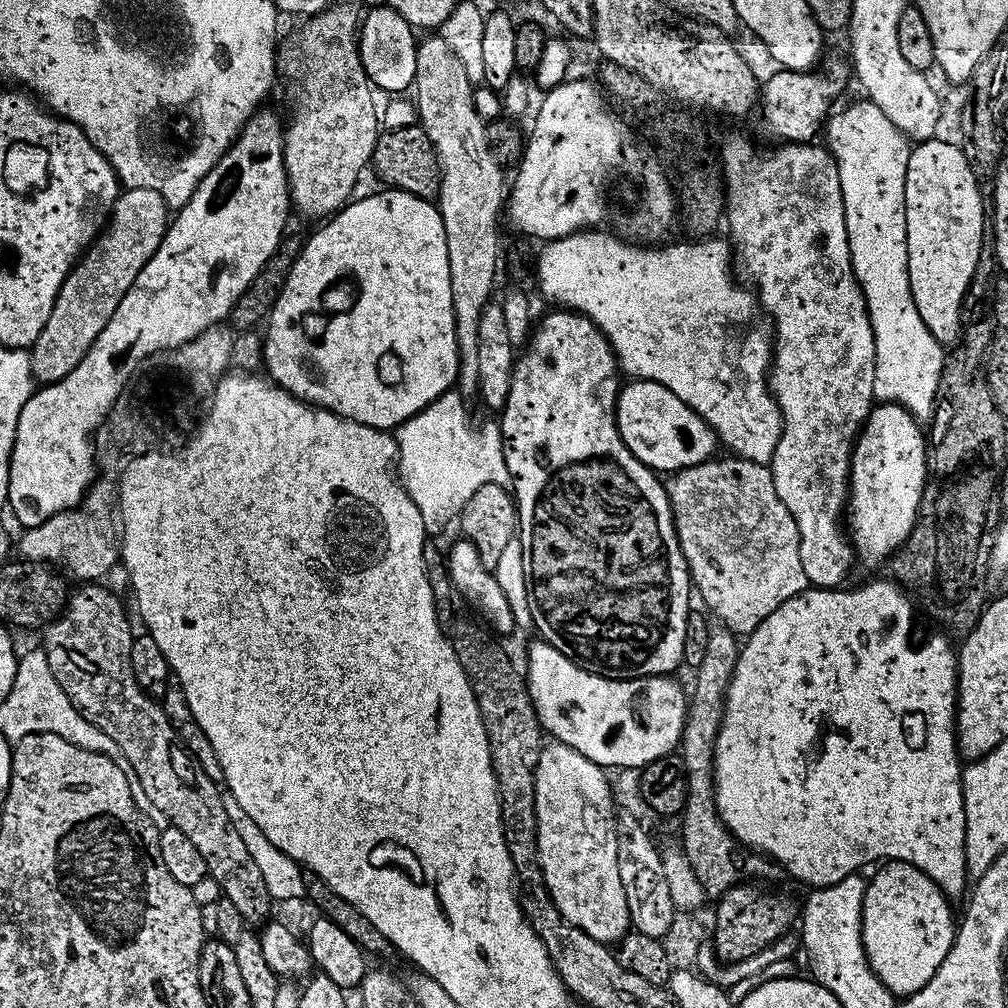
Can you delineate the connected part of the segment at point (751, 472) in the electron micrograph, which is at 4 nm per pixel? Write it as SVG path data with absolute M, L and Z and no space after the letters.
M713 458L702 462L698 466L682 468L678 472L671 473L666 480L668 501L672 507L672 521L676 527L680 549L688 563L688 574L698 596L704 599L705 606L703 605L703 607L719 623L726 625L730 631L737 634L747 634L753 632L767 616L774 614L774 610L778 610L778 606L782 606L782 602L794 598L798 593L809 587L809 582L806 578L806 573L802 570L802 557L798 555L798 542L800 541L798 526L794 526L794 518L790 514L790 510L786 510L786 506L782 503L782 498L778 498L778 490L774 490L771 467L767 464L759 464L758 462L750 462L739 458L728 458L732 460L720 459Z

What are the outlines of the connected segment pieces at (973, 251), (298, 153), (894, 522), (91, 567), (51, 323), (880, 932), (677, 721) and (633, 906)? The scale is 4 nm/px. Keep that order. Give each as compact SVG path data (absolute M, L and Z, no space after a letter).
M938 139L917 143L908 154L906 246L914 306L937 342L952 346L962 335L964 296L986 239L986 200L980 197L977 173L966 152L964 156L958 145Z
M333 3L331 8L320 12L317 16L309 16L303 21L304 24L292 36L289 44L281 43L276 49L276 70L281 77L288 79L288 96L292 99L292 113L289 114L288 120L286 116L286 127L284 128L284 169L288 171L288 191L290 193L290 204L293 209L296 208L304 216L324 216L320 218L328 218L340 211L345 204L349 203L352 191L356 188L356 183L360 180L360 171L367 169L372 163L372 155L374 154L374 146L376 139L381 134L381 117L378 115L378 104L376 108L376 100L372 97L374 93L374 85L368 79L366 70L362 66L362 58L360 57L360 42L356 35L358 32L358 12L351 8L348 4Z
M880 402L868 413L864 427L852 450L852 466L850 469L850 487L846 505L846 528L855 552L866 567L872 568L889 559L908 539L916 524L916 516L920 512L920 499L927 484L928 453L926 451L926 432L921 421L917 420L908 409L900 404Z
M99 482L93 483L91 487L89 487L88 491L84 493L84 499L81 500L80 503L76 505L76 507L62 510L58 514L54 514L50 518L46 518L46 522L42 522L38 526L34 526L33 528L24 528L21 533L21 536L18 536L18 552L20 548L21 554L24 555L21 557L23 557L25 561L55 566L57 569L63 570L65 573L67 573L69 577L71 577L70 575L77 576L77 581L80 582L103 581L105 579L103 576L106 575L107 572L115 566L115 564L117 567L118 561L120 560L120 532L118 531L118 516L114 511L114 492L113 489L111 492L110 489L103 488L103 486L99 484Z
M124 188L116 197L116 205L112 207L112 214L109 216L107 224L68 271L68 277L58 290L54 310L50 310L50 318L46 318L46 326L42 326L42 334L38 334L38 338L30 349L32 374L41 385L53 384L66 378L66 374L70 374L70 370L74 370L74 366L78 366L78 362L82 362L86 350L90 350L90 346L94 346L94 338L98 338L98 334L102 334L102 326L106 326L106 322L110 322L110 314L114 314L114 310L118 310L118 302L122 302L126 290L130 290L130 286L134 282L134 278L138 278L142 266L146 266L146 262L150 262L154 250L158 250L169 223L169 206L162 198L162 194L158 194L158 190Z
M893 860L877 867L864 885L862 942L874 974L893 996L912 996L942 966L958 931L949 897L922 870Z
M536 638L526 648L528 658L528 689L534 710L540 719L540 727L553 741L578 750L590 762L605 770L634 768L640 770L645 764L675 753L680 736L684 732L684 719L688 713L689 697L671 675L643 676L637 680L611 680L596 672L587 672L562 654L553 644Z
M624 810L616 813L616 837L618 838L618 874L621 875L622 888L626 895L626 904L632 915L635 931L647 937L663 939L677 916L678 909L673 904L670 886L667 885L665 867L662 866L662 854L656 848L648 832L636 821L632 812Z

